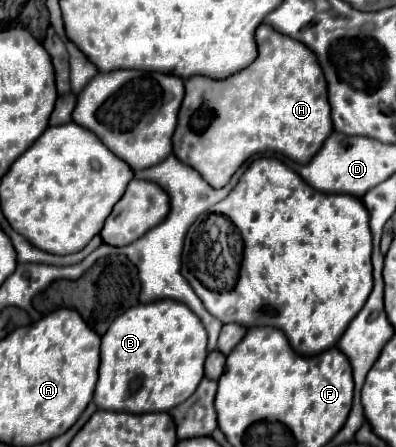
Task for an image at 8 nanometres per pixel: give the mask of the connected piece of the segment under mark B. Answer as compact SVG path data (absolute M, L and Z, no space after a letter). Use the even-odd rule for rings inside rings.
M162 299L130 307L112 321L102 337L100 377L94 403L104 411L126 411L136 415L170 411L196 391L204 377L206 355L206 331L200 319L180 301ZM136 377L142 377L142 387L130 393L130 383Z

